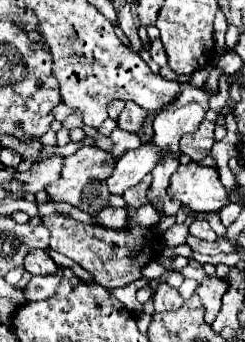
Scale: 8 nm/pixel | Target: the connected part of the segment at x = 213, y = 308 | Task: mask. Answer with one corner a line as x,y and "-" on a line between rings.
211,278
209,282
199,284
197,294
199,294
199,298
201,298
203,306
205,306
205,320
207,320
207,324
213,324
215,316
219,314
221,298
225,296
227,290
229,290
229,284
221,282
221,280
215,280
215,278

